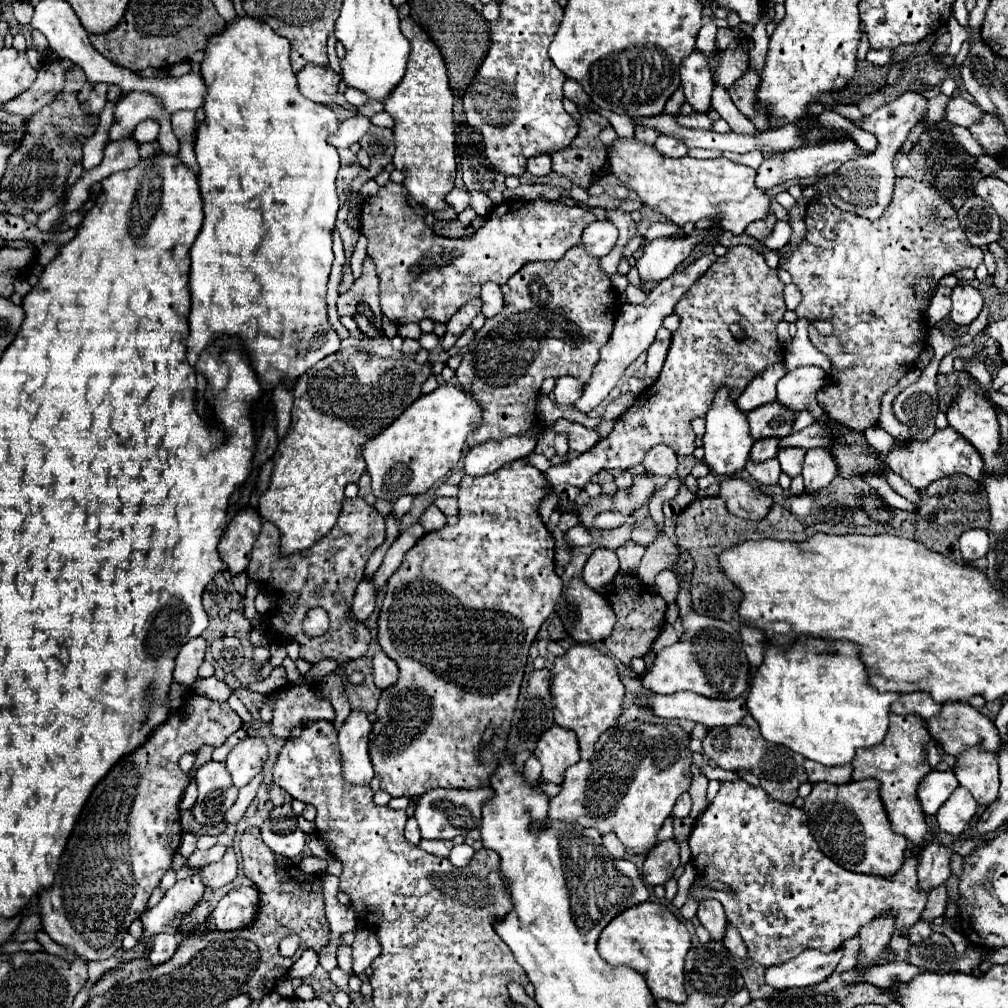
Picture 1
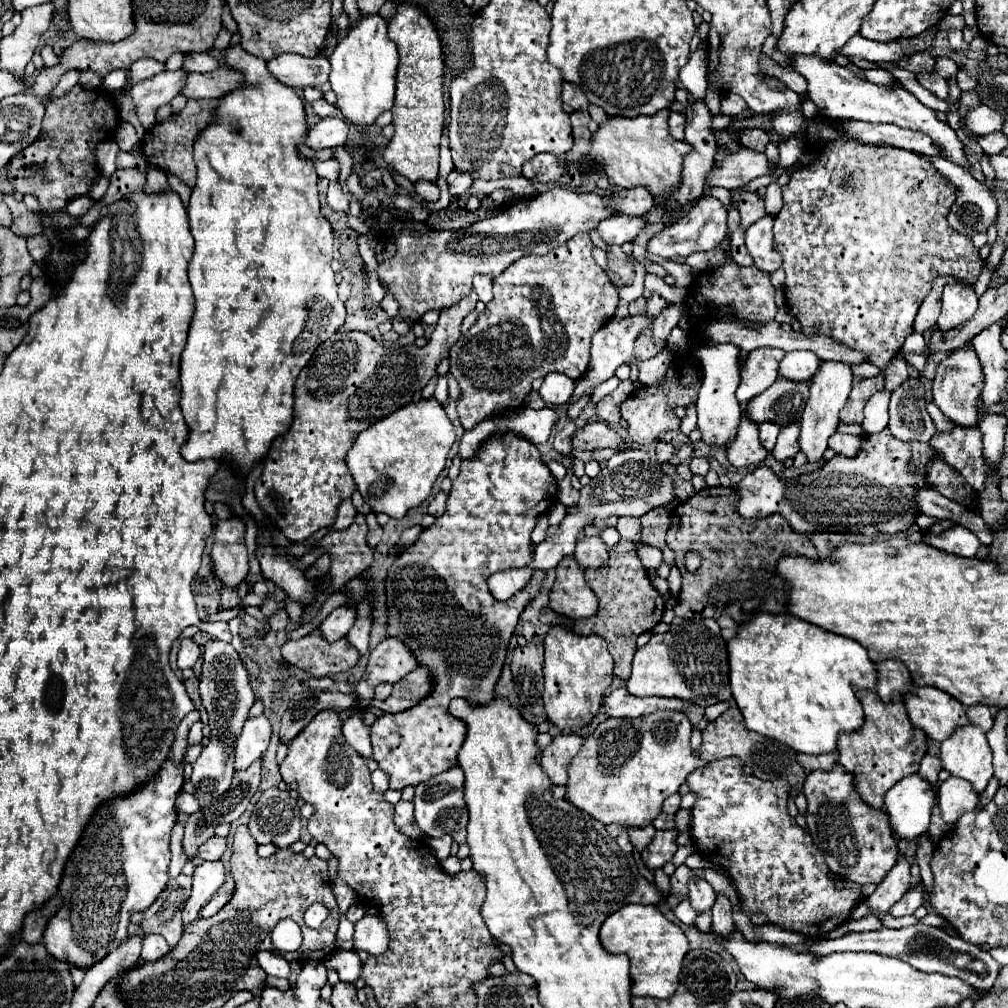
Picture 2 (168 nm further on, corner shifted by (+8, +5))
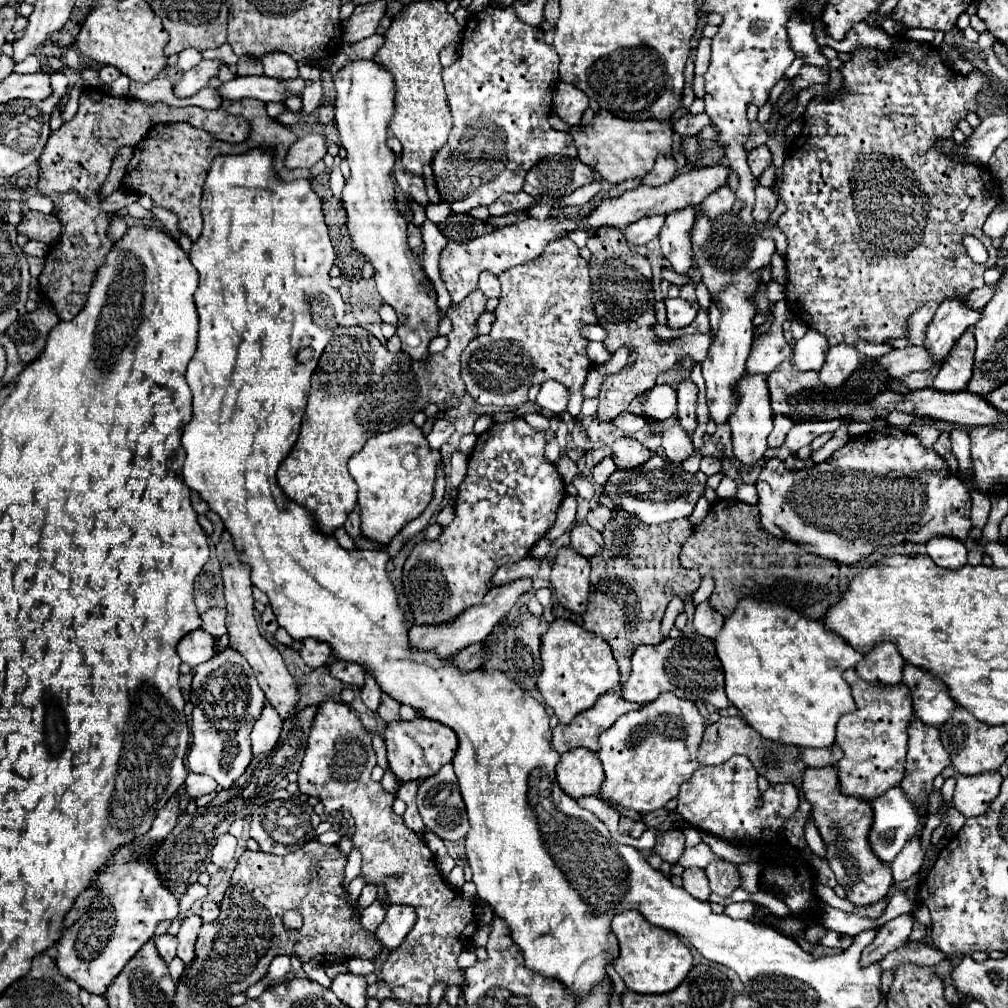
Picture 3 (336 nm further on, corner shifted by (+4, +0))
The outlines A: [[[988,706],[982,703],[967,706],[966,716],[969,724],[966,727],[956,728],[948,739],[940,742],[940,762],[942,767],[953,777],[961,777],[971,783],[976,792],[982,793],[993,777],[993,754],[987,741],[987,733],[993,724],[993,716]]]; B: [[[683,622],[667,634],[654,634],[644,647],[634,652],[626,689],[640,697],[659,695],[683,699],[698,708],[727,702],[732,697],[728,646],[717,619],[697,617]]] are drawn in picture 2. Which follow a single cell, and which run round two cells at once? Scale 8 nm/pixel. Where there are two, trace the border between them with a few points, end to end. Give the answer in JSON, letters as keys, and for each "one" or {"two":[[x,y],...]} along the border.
{"A":"one","B":"one"}

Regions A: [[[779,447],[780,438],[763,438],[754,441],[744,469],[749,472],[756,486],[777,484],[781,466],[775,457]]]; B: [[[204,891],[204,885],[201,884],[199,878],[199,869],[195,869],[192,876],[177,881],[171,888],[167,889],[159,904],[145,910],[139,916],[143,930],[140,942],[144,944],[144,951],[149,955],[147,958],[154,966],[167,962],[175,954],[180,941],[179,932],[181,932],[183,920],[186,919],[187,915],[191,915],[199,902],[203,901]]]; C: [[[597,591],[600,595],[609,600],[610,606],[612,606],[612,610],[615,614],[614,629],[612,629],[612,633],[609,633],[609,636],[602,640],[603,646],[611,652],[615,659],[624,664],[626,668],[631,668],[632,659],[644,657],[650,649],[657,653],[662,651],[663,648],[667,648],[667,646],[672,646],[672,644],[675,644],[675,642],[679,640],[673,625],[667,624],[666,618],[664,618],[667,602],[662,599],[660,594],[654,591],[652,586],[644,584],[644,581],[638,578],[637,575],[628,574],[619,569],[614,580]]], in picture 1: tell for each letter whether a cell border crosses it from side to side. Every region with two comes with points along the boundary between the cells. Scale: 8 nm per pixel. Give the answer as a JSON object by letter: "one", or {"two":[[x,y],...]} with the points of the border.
{"A":{"two":[[749,457],[751,456],[756,461],[774,458]]},"B":{"two":[[178,936],[167,933],[159,934],[151,942],[149,954]]},"C":{"two":[[667,624],[659,631],[656,639],[651,644],[651,648]]}}

